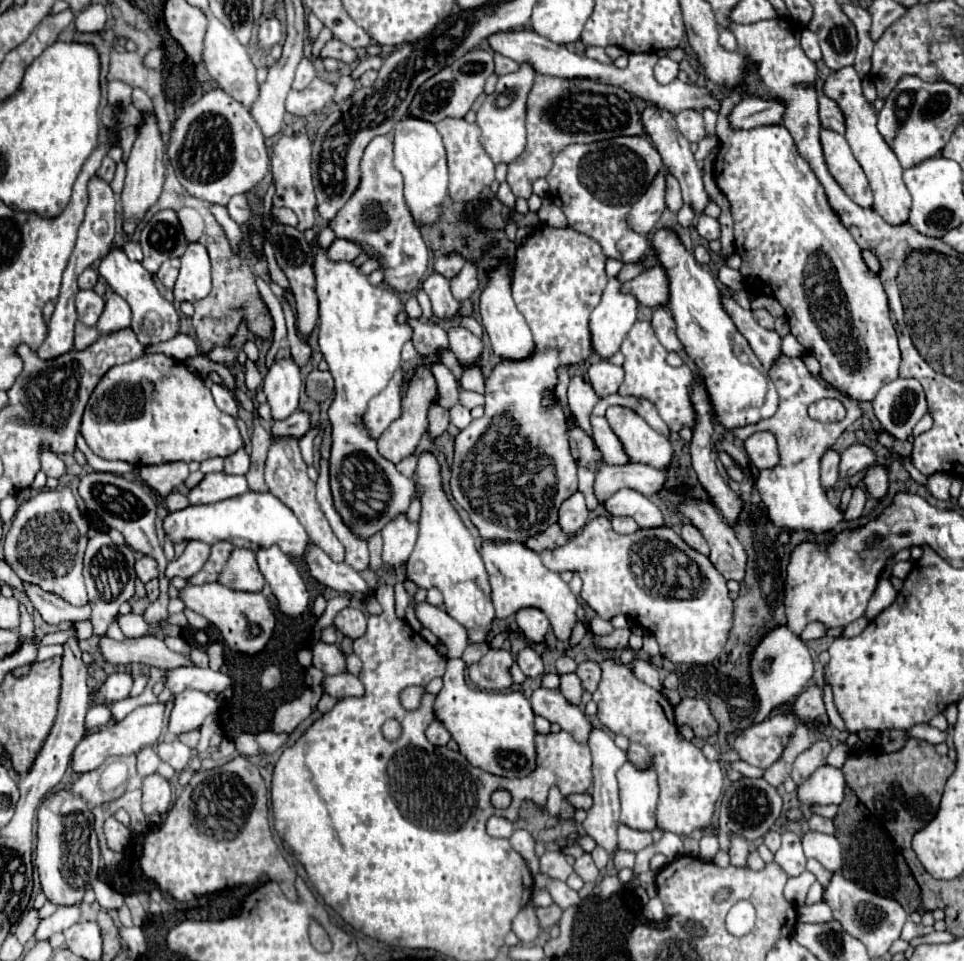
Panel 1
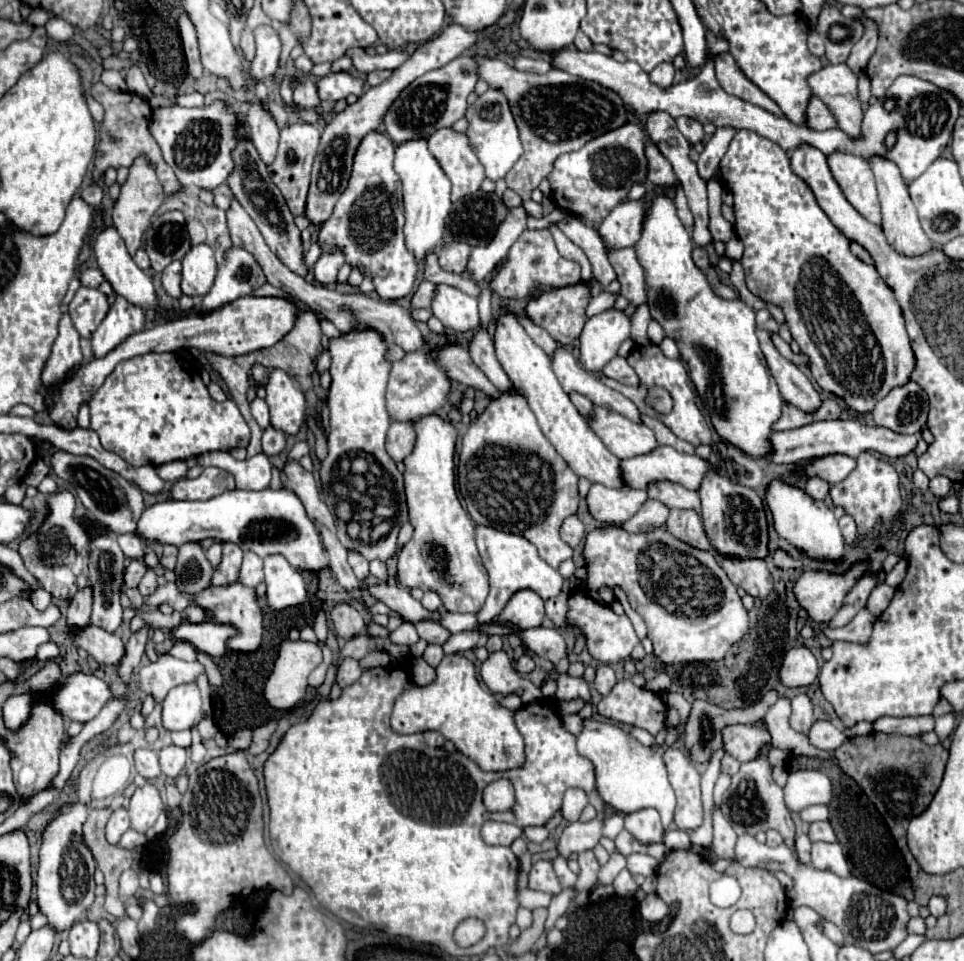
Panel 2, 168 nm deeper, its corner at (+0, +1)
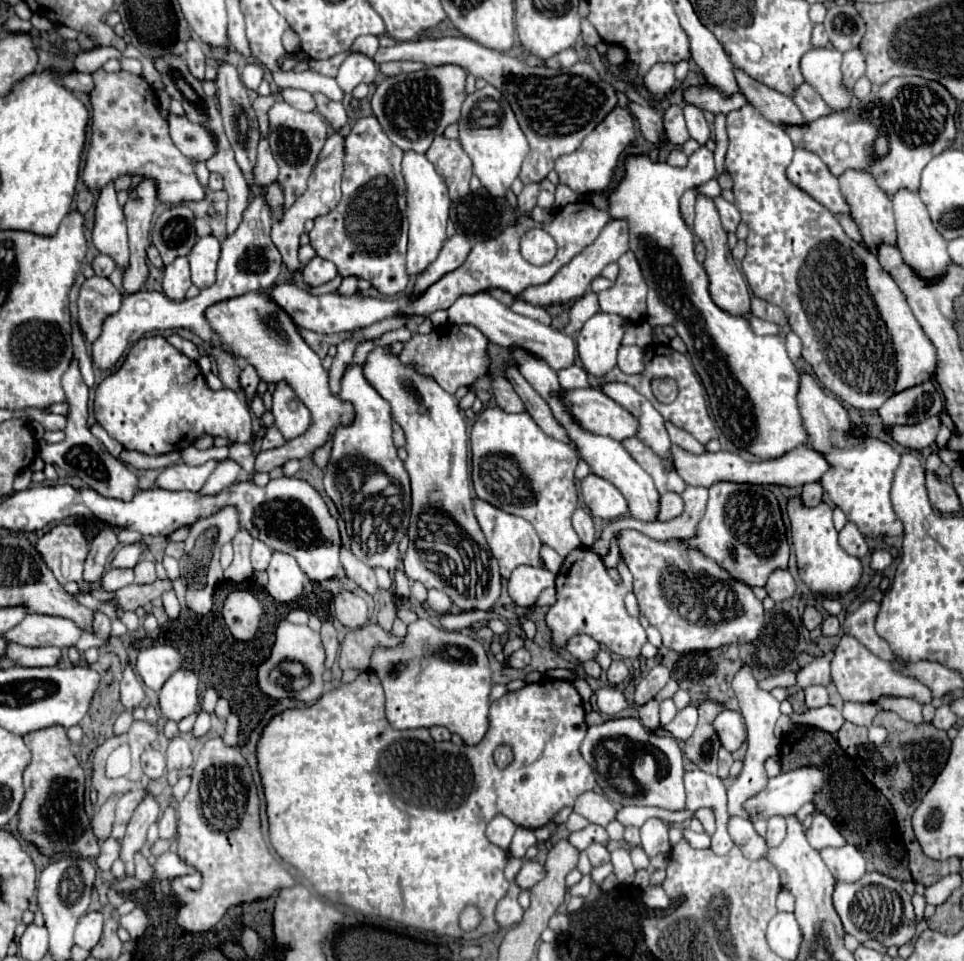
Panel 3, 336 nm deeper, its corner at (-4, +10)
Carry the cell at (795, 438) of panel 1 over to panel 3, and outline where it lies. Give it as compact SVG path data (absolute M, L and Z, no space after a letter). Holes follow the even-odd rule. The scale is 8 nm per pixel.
M796 497L788 503L788 515L792 521L792 543L798 559L798 573L810 591L816 595L832 597L840 597L852 591L862 579L862 563L858 557L848 555L838 545L838 531L832 523L832 507L822 503L814 509L806 509Z

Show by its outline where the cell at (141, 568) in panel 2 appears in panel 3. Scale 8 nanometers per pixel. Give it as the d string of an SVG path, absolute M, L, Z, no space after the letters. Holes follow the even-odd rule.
M110 569L100 579L100 589L104 591L118 591L124 585L134 583L134 571L132 569Z

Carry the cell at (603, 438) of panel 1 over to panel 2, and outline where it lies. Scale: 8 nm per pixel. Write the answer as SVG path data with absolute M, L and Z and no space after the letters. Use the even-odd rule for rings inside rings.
M570 394L570 400L578 408L578 412L590 422L592 420L592 414L594 414L594 404L586 396L582 396L582 394Z

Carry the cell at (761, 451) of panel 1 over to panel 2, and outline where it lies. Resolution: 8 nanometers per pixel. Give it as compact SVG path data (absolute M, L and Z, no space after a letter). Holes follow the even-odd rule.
M830 420L830 422L814 422L810 426L802 426L802 428L794 428L794 430L786 430L786 432L772 432L770 436L770 444L772 450L766 456L766 460L774 462L774 464L792 464L792 462L806 462L812 458L822 458L828 454L846 454L852 458L858 458L860 452L878 452L884 454L888 458L900 458L910 454L918 440L922 436L914 434L914 436L902 436L902 434L894 434L892 430L880 428L880 426L868 426L862 424L858 420Z

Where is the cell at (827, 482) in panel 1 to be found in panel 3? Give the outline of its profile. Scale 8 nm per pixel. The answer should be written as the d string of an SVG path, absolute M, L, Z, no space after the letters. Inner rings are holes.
M808 483L802 491L802 505L804 507L816 507L820 501L822 501L822 493L824 489L818 485L818 483Z

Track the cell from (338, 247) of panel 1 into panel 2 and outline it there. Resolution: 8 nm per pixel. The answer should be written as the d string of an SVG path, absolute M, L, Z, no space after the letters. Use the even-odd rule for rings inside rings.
M334 250L334 252L324 252L320 256L320 260L314 264L314 276L320 284L330 284L330 282L336 282L336 276L338 276L338 270L342 268L342 264L346 262L344 254L340 250Z

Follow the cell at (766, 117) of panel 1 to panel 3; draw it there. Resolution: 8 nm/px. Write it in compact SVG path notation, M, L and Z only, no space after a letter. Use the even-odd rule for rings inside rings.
M700 147L698 151L694 151L694 153L690 155L686 167L672 167L672 165L668 165L668 163L662 163L662 161L652 161L648 155L628 155L628 157L624 159L624 177L622 177L622 181L620 181L620 183L608 193L608 197L606 197L606 201L608 201L608 213L610 213L612 219L624 219L624 221L628 221L630 251L634 251L634 255L636 255L636 259L638 259L638 263L640 263L644 281L646 281L646 285L648 285L648 323L650 323L652 327L656 327L656 325L662 325L662 327L664 327L664 325L672 325L672 327L676 329L676 333L682 337L682 341L684 341L686 347L688 347L688 355L690 355L690 359L692 359L692 363L694 363L694 369L696 369L696 373L700 375L700 379L702 379L702 383L704 383L704 387L706 387L706 391L708 391L712 415L714 415L718 427L722 429L722 433L724 433L738 449L746 449L746 451L754 453L754 455L760 457L760 459L778 459L778 457L786 455L788 451L792 451L792 449L808 443L808 435L806 435L806 429L804 429L804 423L802 423L802 415L800 415L800 409L798 409L798 401L796 401L798 387L800 387L800 373L798 373L798 369L794 367L794 363L790 361L786 350L785 336L787 336L790 326L787 324L780 335L760 337L760 335L752 333L752 329L750 329L750 325L748 325L748 321L746 321L744 317L734 317L734 315L718 309L718 307L710 301L706 271L704 271L704 267L702 267L702 265L696 261L696 257L694 257L694 235L692 235L692 231L686 227L686 223L682 221L682 215L680 215L680 209L678 209L678 201L680 201L680 197L682 197L684 191L694 189L694 187L698 187L698 185L702 185L702 183L706 183L706 181L710 181L710 179L716 179L716 177L718 177L718 173L716 173L716 167L714 167L714 155L712 155L712 151L708 151L706 147Z

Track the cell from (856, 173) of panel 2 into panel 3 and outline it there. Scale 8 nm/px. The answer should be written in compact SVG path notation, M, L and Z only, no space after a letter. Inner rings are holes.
M850 169L840 177L840 189L850 207L850 217L856 221L860 229L862 243L868 249L878 249L882 243L896 245L896 223L892 213L892 201L890 197L886 197L886 193L882 193L882 189L878 189L874 177L870 177L870 173L858 173Z

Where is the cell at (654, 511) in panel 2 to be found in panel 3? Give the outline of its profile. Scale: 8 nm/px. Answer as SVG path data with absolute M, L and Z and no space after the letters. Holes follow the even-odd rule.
M664 493L660 497L658 521L670 521L670 519L682 515L682 511L684 511L684 501L678 493Z

